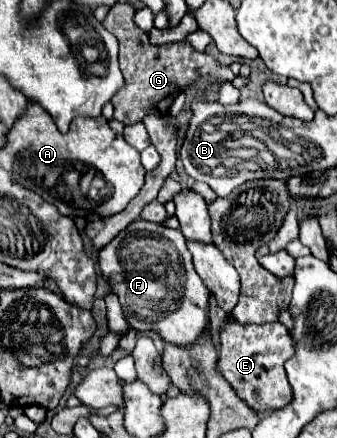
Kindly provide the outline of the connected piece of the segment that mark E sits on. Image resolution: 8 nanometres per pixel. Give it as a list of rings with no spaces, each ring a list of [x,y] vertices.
[[[227,318],[221,324],[219,332],[219,358],[217,372],[231,384],[235,394],[255,412],[265,414],[277,408],[283,408],[291,402],[291,388],[285,376],[285,360],[293,354],[293,342],[289,330],[281,322],[271,324],[239,324],[229,322]]]

